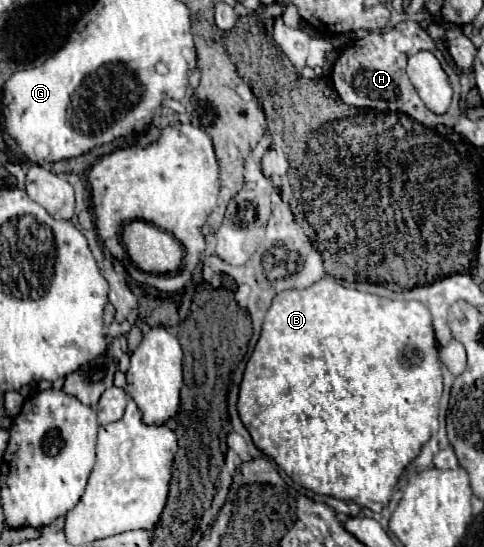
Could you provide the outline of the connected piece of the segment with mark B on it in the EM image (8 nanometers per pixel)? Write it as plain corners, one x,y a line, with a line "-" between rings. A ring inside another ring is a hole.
326,276
320,282
312,284
310,288
284,290
274,296
264,316
262,334
254,346
254,352
244,370
244,378
240,382
238,414
248,432
252,424
252,440
256,448
262,450
266,456
270,456
294,482
298,482
306,490
312,490
314,494
326,494
338,500
356,502
358,506
370,508
372,512
380,512
390,502
392,490
400,474
404,472
404,468
420,454
420,448
432,438
432,434
438,432
438,402
442,396
442,370
438,362
438,346
432,328
432,316
422,302
388,300
376,294
354,289
353,286
344,288
334,278

